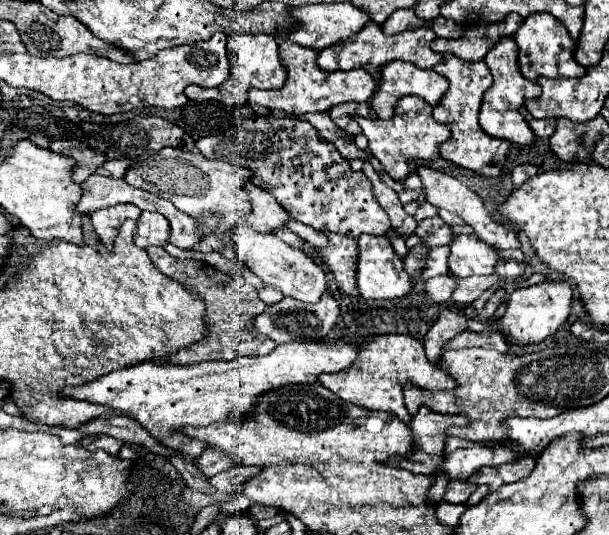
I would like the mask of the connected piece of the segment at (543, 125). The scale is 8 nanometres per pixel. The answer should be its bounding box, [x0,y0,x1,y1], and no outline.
[520,108,556,138]

